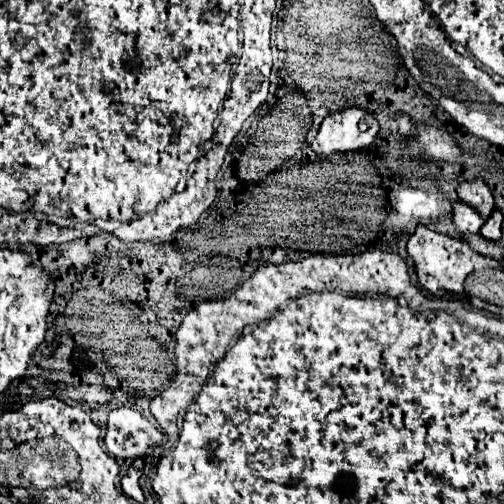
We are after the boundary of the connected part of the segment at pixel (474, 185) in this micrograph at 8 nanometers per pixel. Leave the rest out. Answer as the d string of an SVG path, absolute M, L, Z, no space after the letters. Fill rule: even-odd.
M475 178L475 180L461 182L459 188L457 188L457 196L459 196L461 202L469 204L471 208L475 208L485 220L489 218L489 214L495 208L491 188L487 186L487 182L483 178Z

